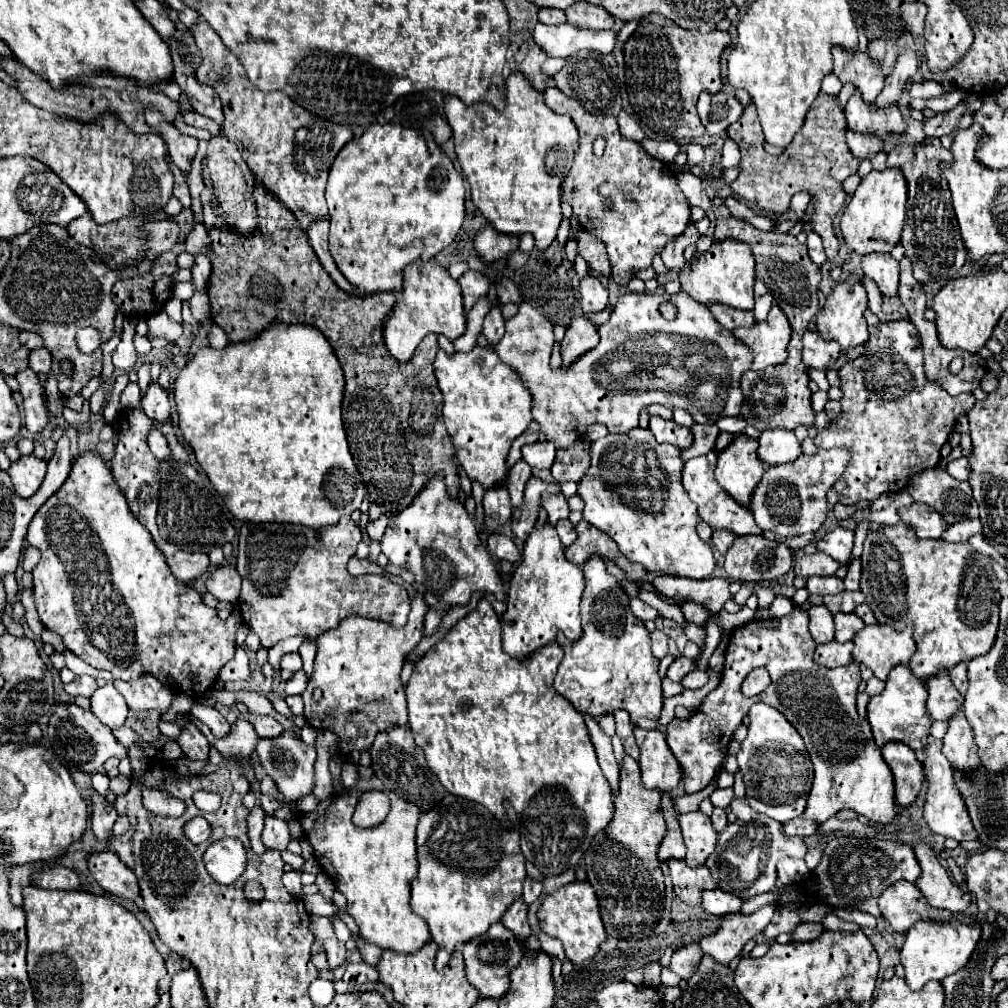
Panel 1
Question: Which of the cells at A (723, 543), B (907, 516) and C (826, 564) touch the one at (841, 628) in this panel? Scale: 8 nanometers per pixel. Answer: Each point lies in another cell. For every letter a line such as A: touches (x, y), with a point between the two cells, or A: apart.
A: apart
B: apart
C: apart

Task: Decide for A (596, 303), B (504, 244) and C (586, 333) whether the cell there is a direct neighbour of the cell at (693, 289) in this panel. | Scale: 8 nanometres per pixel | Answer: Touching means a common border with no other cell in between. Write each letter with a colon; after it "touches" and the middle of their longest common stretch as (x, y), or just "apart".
A: apart
B: apart
C: apart

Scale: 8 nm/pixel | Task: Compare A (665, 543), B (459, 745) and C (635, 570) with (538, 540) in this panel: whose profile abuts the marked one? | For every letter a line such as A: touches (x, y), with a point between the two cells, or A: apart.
A: apart
B: touches (509, 653)
C: touches (569, 559)

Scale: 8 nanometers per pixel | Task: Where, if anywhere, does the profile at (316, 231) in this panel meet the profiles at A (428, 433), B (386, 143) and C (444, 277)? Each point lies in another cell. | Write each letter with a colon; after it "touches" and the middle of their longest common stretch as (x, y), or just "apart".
A: touches (326, 270)
B: touches (334, 260)
C: apart

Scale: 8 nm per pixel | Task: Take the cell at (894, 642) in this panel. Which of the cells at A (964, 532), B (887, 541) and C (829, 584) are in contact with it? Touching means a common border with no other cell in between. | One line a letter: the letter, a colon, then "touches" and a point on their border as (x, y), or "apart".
A: apart
B: touches (903, 629)
C: apart

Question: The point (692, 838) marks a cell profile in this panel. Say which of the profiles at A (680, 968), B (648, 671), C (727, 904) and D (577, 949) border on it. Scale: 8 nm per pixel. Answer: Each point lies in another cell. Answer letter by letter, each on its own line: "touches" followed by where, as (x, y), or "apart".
A: apart
B: apart
C: apart
D: apart

